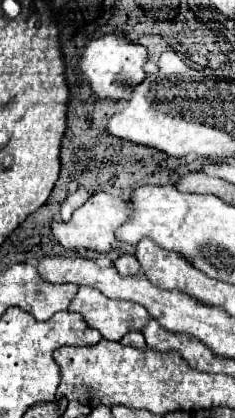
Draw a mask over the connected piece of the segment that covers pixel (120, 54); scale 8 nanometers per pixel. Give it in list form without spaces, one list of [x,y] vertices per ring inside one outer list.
[[[107,34],[85,46],[79,68],[97,98],[115,98],[117,100],[117,98],[127,98],[131,94],[131,90],[139,82],[143,82],[145,60],[147,60],[147,50],[143,46],[127,42],[123,38],[123,34]]]

